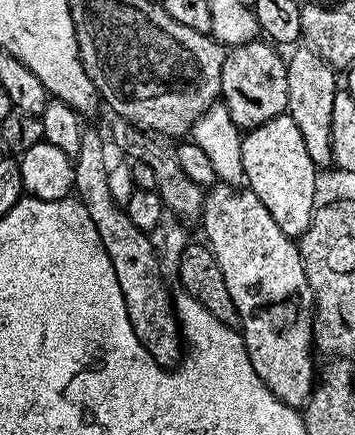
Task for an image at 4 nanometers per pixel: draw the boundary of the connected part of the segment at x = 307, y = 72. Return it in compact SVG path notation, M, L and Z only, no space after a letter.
M306 44L296 45L290 54L286 59L289 80L286 113L290 114L293 124L297 124L298 130L301 131L301 136L305 139L305 152L309 152L313 164L317 168L330 167L333 96L337 89L337 71L334 66L321 60L321 56L317 56L317 52L313 52Z

